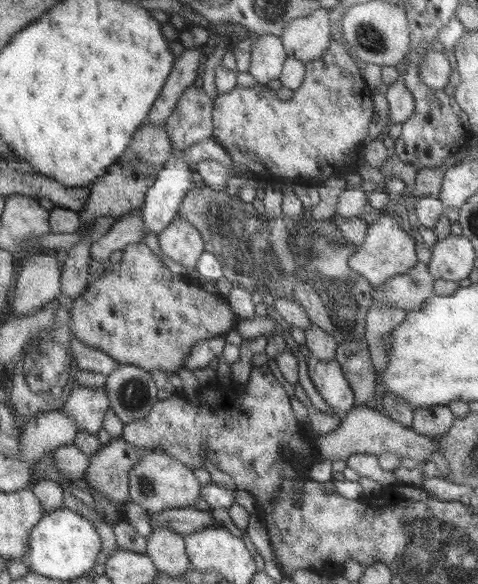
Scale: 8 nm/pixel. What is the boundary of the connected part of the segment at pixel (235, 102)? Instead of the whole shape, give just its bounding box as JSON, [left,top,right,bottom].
[212,39,374,186]

